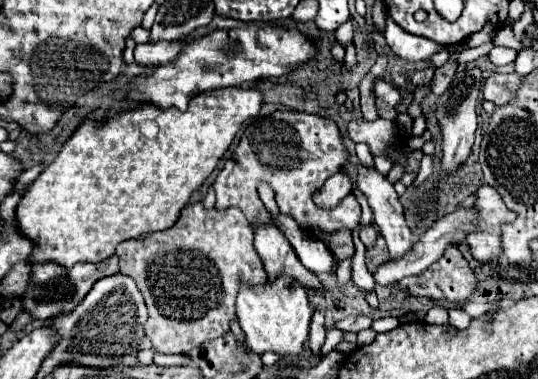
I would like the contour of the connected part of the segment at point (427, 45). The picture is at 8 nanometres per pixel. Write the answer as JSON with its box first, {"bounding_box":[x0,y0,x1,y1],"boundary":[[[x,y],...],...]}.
{"bounding_box":[385,16,465,62],"boundary":[[[387,16],[387,28],[385,28],[385,40],[389,44],[389,48],[393,50],[393,54],[405,62],[425,62],[429,60],[435,52],[447,50],[449,54],[455,54],[457,50],[465,50],[465,44],[437,44],[429,38],[423,36],[415,36],[415,34],[407,34],[405,30],[401,30],[401,26],[397,26],[389,16]]]}

